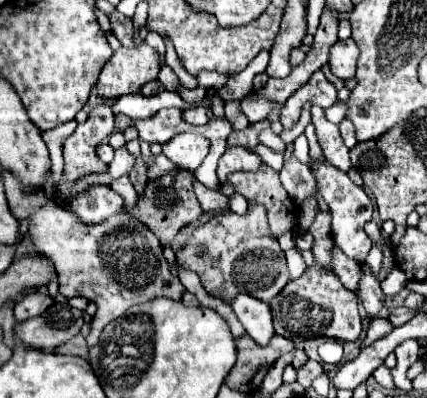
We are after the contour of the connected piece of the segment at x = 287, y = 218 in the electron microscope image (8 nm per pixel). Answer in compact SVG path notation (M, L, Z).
M262 165L254 173L232 173L228 181L234 185L236 193L244 195L250 203L266 207L268 227L274 237L280 237L294 225L294 211L298 211L298 207L282 187L278 173L268 165Z

